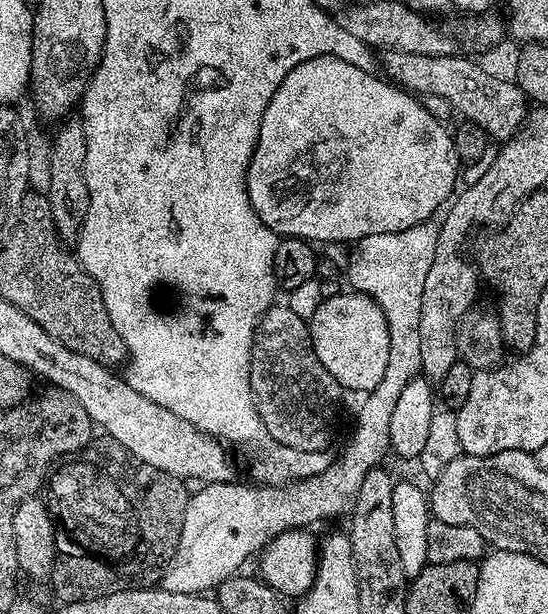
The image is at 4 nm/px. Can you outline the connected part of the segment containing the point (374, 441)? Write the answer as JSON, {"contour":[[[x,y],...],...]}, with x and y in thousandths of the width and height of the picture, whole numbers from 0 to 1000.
{"contour":[[[779,362],[759,365],[752,371],[737,371],[730,378],[701,378],[686,384],[672,384],[644,402],[642,419],[635,427],[639,453],[646,458],[644,471],[668,479],[701,508],[701,521],[708,521],[708,599],[704,616],[693,619],[686,632],[672,638],[675,655],[661,661],[661,694],[646,700],[639,721],[624,733],[624,741],[609,754],[597,757],[584,772],[568,772],[547,785],[531,785],[520,792],[473,790],[473,798],[456,792],[438,792],[431,782],[416,785],[385,785],[352,800],[343,814],[343,827],[336,827],[336,866],[332,891],[325,906],[303,936],[299,961],[307,964],[336,964],[338,967],[376,967],[389,963],[400,950],[429,940],[434,928],[456,907],[462,910],[485,884],[507,870],[538,860],[566,860],[571,850],[595,850],[600,844],[637,839],[650,821],[650,801],[657,801],[657,788],[672,775],[672,769],[692,764],[708,738],[706,681],[715,678],[717,658],[728,655],[730,638],[745,622],[765,614],[770,601],[766,586],[766,489],[774,482],[774,456],[781,450],[786,407],[790,407],[792,381]]]}

